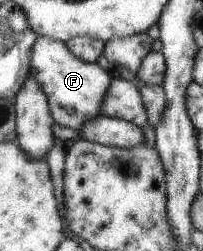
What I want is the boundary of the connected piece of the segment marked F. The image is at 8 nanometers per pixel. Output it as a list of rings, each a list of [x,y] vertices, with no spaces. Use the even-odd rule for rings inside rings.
[[[38,36],[30,46],[29,75],[40,84],[53,123],[70,127],[72,131],[79,131],[85,121],[100,114],[102,98],[112,79],[96,62],[82,61],[70,53],[65,43],[44,36]]]

